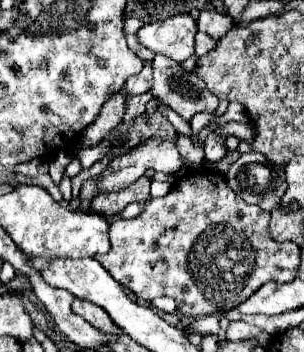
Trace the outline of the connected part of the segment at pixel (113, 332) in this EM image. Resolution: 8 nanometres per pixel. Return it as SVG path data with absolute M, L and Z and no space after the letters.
M76 298L72 302L72 310L78 316L82 316L86 322L90 322L96 330L100 330L102 334L106 334L106 336L122 336L124 334L120 328L116 328L116 324L110 320L110 316L108 316L106 310L98 308L98 306L94 306L94 304L86 302L86 300L78 300Z

